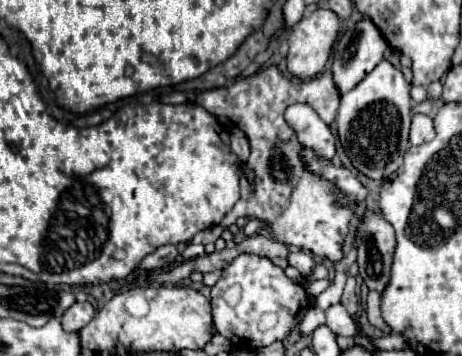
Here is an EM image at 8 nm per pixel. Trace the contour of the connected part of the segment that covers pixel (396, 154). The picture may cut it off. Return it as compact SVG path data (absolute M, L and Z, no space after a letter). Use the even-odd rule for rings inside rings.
M386 58L354 90L340 98L336 122L342 146L350 152L352 164L368 178L386 180L402 166L402 158L410 148L410 106L410 84Z

